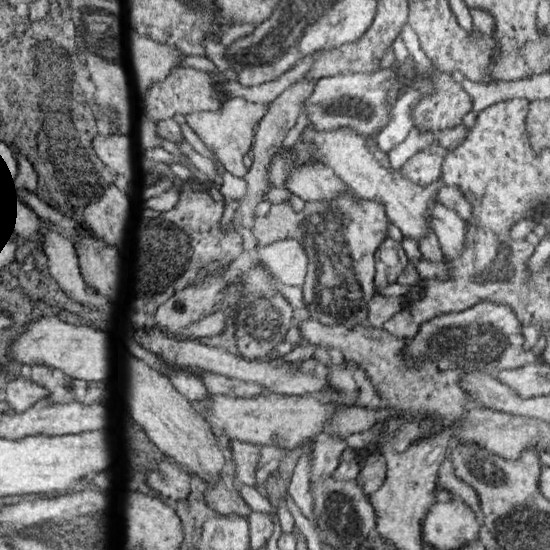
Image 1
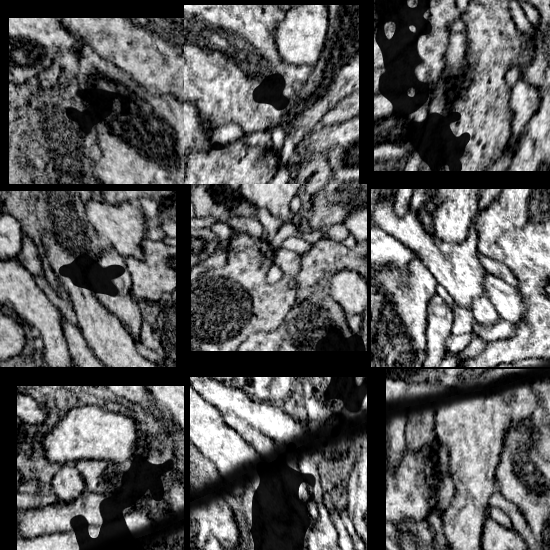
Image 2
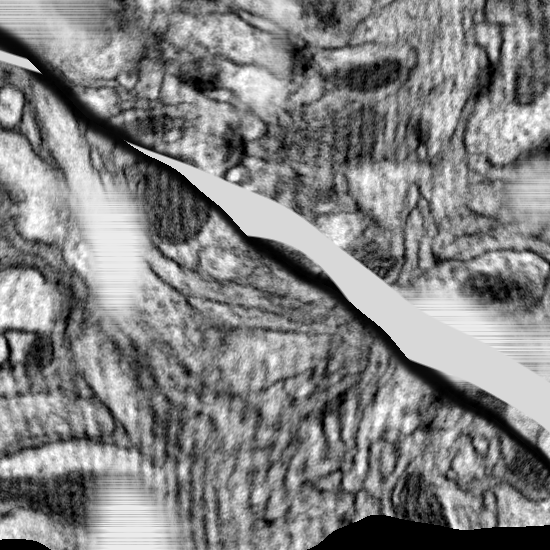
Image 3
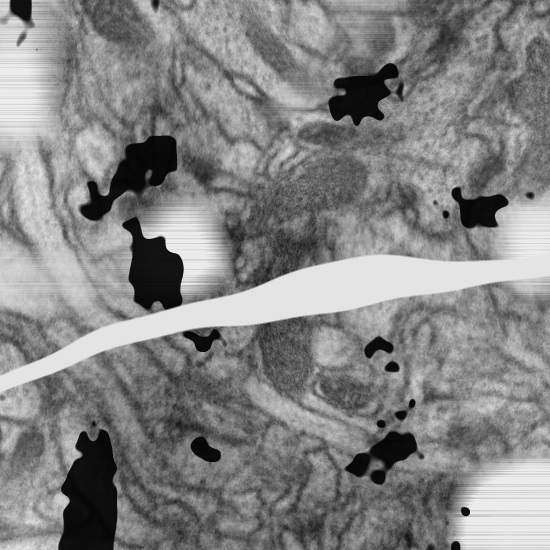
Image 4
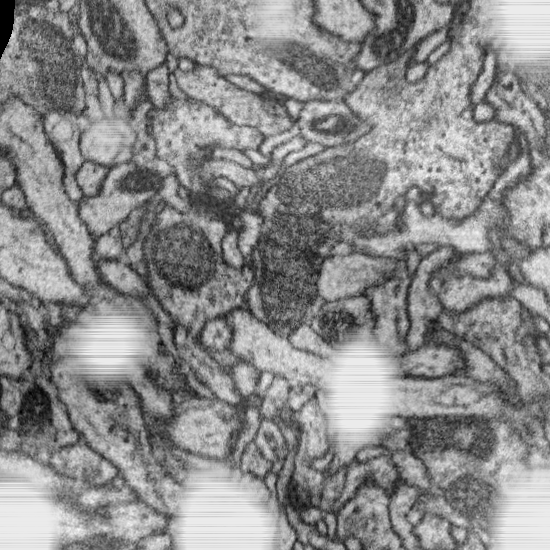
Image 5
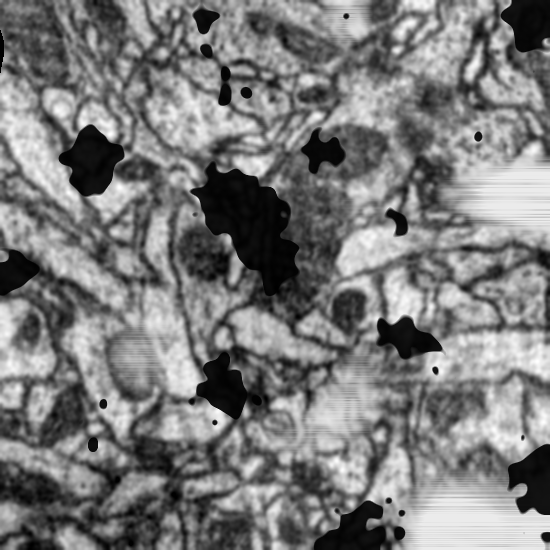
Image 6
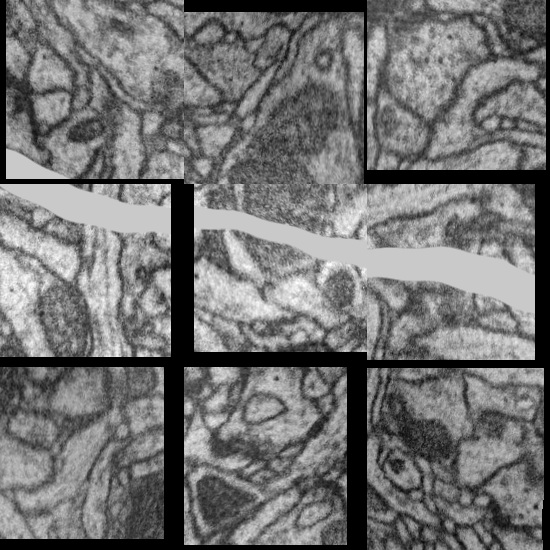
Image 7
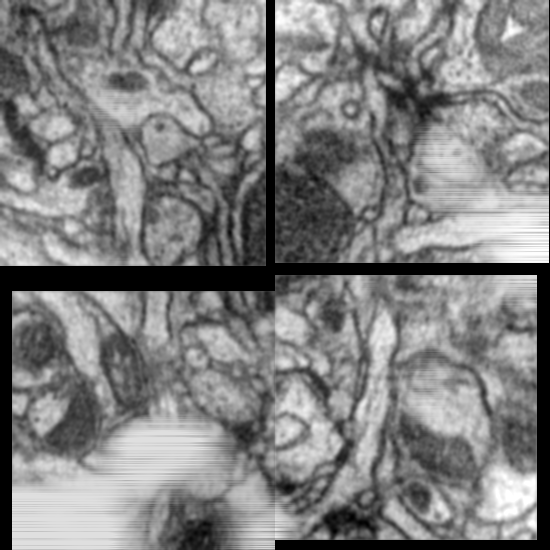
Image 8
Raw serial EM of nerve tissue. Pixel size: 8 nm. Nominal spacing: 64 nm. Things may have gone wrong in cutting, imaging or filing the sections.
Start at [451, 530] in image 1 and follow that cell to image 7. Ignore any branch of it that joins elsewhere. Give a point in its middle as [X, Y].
[400, 469]

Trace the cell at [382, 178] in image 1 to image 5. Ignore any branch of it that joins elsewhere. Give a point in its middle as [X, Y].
[460, 293]

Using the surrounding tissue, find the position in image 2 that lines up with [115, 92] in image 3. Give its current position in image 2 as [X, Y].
[137, 214]

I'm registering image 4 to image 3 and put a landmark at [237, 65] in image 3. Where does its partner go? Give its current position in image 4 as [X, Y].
[228, 141]

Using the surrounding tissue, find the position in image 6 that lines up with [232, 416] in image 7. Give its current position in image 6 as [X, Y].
[299, 448]

